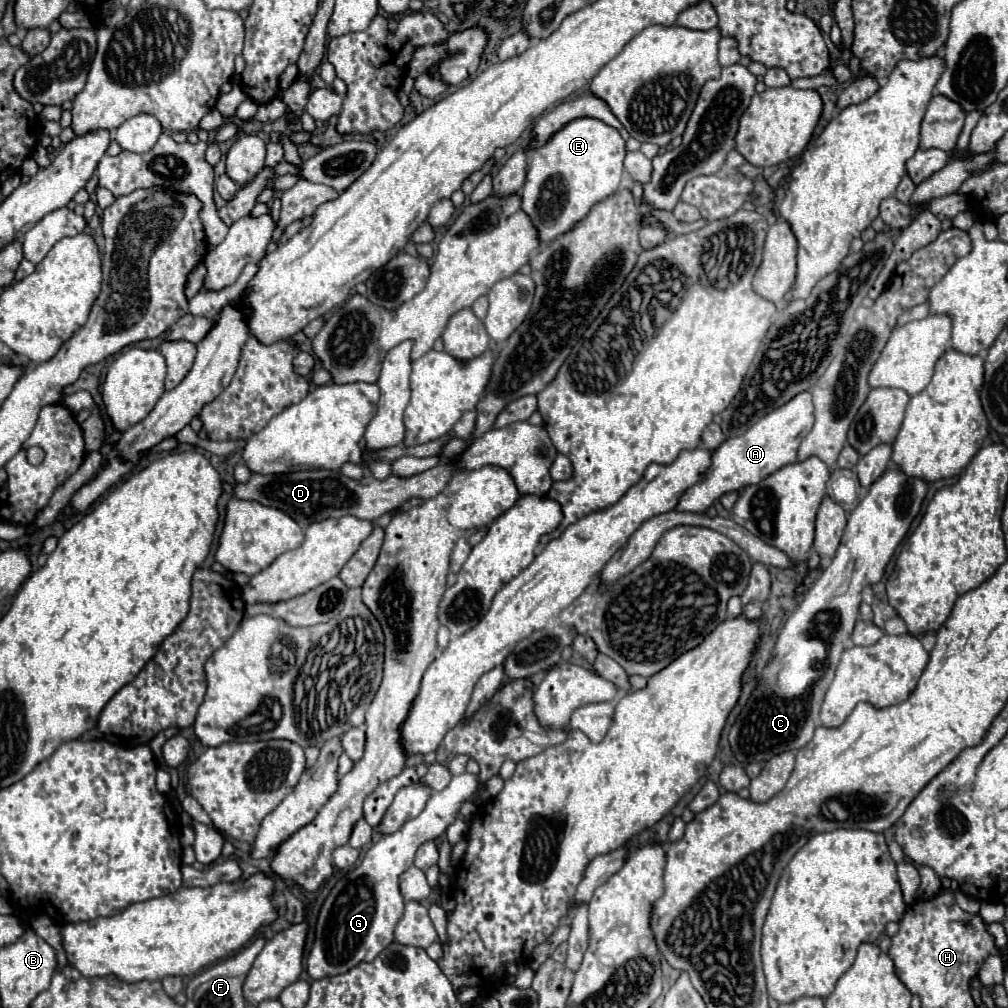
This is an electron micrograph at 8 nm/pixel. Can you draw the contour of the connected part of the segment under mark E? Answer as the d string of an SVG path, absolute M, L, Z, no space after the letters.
M596 118L572 120L562 130L558 130L542 148L528 152L528 172L526 172L526 182L520 190L520 198L522 198L522 210L530 216L534 228L538 230L540 244L548 244L556 240L560 232L568 232L568 228L572 228L576 220L588 216L592 204L598 204L600 200L612 196L612 192L618 190L624 156L626 156L626 144L618 134L618 130L606 126Z

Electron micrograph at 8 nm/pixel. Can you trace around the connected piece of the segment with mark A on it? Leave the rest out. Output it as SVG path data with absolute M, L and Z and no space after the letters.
M802 392L794 396L788 404L772 410L764 418L760 418L748 432L728 438L722 446L712 452L712 464L706 468L700 482L692 484L678 500L678 512L704 512L708 510L720 496L728 492L738 492L740 488L748 488L748 484L756 484L756 480L764 480L776 472L776 468L784 468L784 464L792 464L796 460L796 450L802 438L810 432L814 424L814 408L810 392Z

